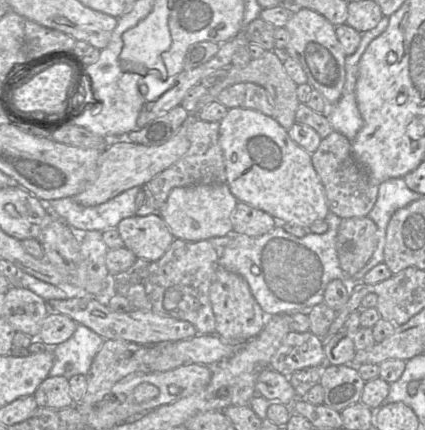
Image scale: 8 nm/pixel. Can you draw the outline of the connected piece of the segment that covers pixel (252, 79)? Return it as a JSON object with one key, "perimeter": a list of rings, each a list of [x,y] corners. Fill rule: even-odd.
{"perimeter":[[[265,50],[262,56],[256,59],[251,59],[251,61],[245,67],[235,67],[233,65],[229,66],[226,77],[208,89],[208,93],[204,95],[197,104],[194,114],[198,115],[198,112],[201,111],[206,105],[217,100],[217,97],[222,90],[233,84],[242,82],[255,83],[265,88],[274,108],[273,118],[275,118],[275,120],[287,131],[293,126],[293,124],[296,122],[296,111],[300,104],[297,96],[298,85],[287,74],[283,62],[273,52],[273,50]]]}

